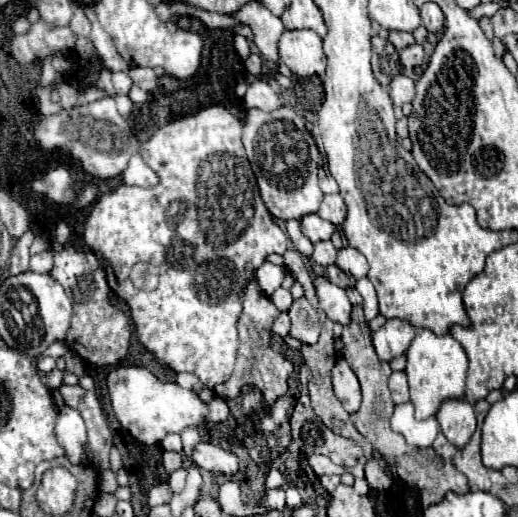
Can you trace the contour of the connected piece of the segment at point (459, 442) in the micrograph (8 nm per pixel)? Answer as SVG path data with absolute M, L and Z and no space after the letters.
M463 398L445 400L437 412L437 420L439 420L441 432L445 434L445 438L457 448L463 448L469 442L477 426L473 406Z

